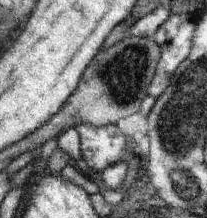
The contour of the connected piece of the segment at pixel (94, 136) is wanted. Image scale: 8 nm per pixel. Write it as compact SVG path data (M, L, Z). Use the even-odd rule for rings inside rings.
M78 123L74 130L80 135L80 150L86 164L96 175L106 166L122 159L123 151L132 146L117 125L92 126Z

